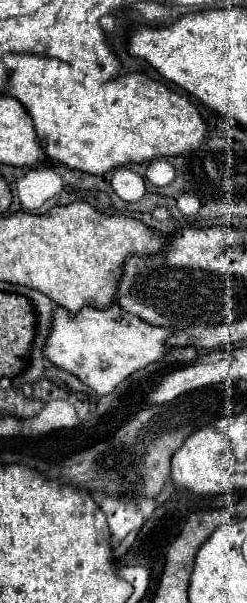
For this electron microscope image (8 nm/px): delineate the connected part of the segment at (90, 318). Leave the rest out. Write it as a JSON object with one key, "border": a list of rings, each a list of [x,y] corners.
{"border":[[[116,303],[106,309],[84,307],[74,317],[68,317],[68,311],[64,307],[58,307],[42,353],[58,369],[76,375],[96,393],[108,395],[132,373],[162,359],[170,351],[164,341],[172,333],[172,329],[148,325],[136,315],[120,311]]]}

